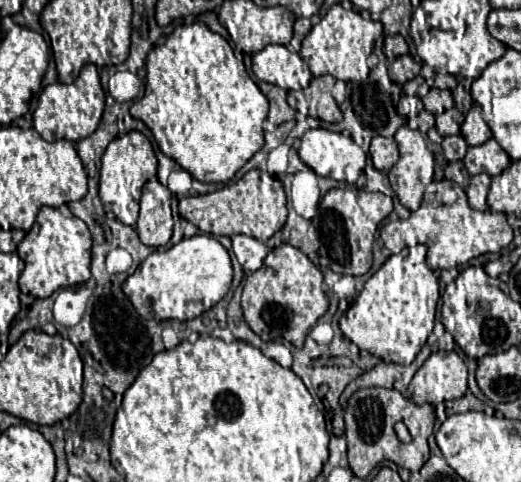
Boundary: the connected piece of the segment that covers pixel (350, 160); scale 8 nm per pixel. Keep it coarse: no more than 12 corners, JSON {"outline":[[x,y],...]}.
{"outline":[[324,128],[302,136],[298,154],[318,176],[348,182],[366,166],[350,136]]}

